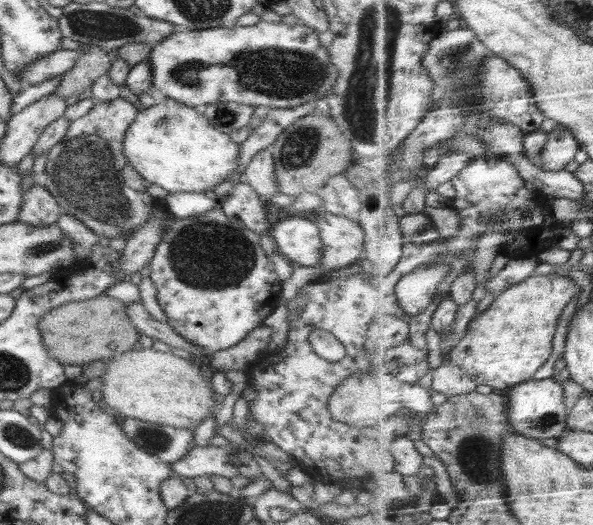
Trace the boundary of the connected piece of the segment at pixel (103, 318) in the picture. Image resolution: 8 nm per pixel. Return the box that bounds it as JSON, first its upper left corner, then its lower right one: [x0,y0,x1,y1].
[38,294,140,366]

